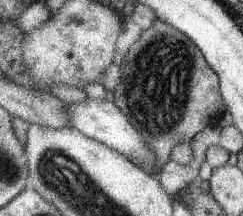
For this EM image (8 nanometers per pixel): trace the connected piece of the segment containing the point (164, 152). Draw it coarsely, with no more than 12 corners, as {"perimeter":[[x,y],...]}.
{"perimeter":[[160,18],[114,102],[156,153],[225,120],[219,74]]}

